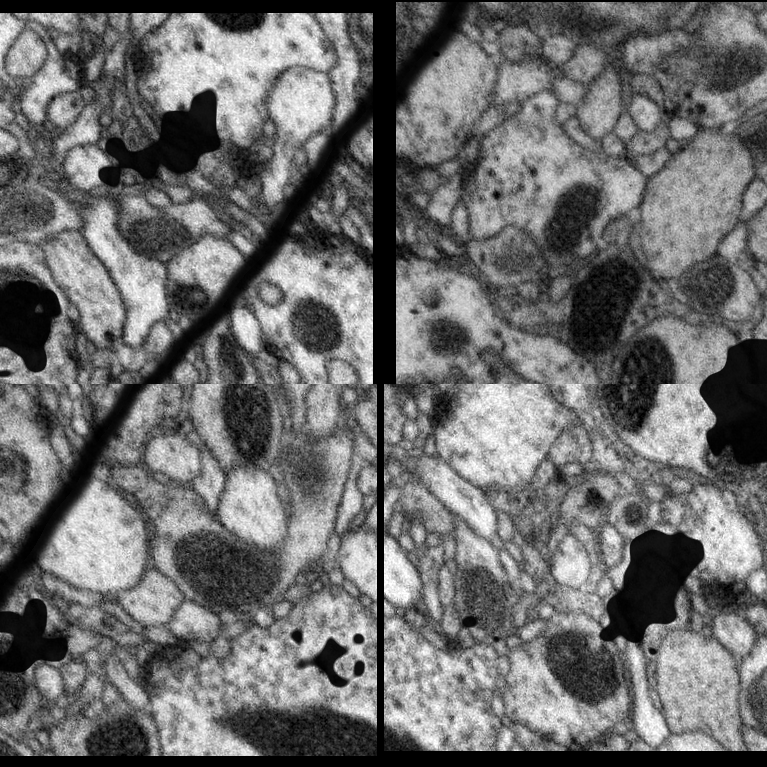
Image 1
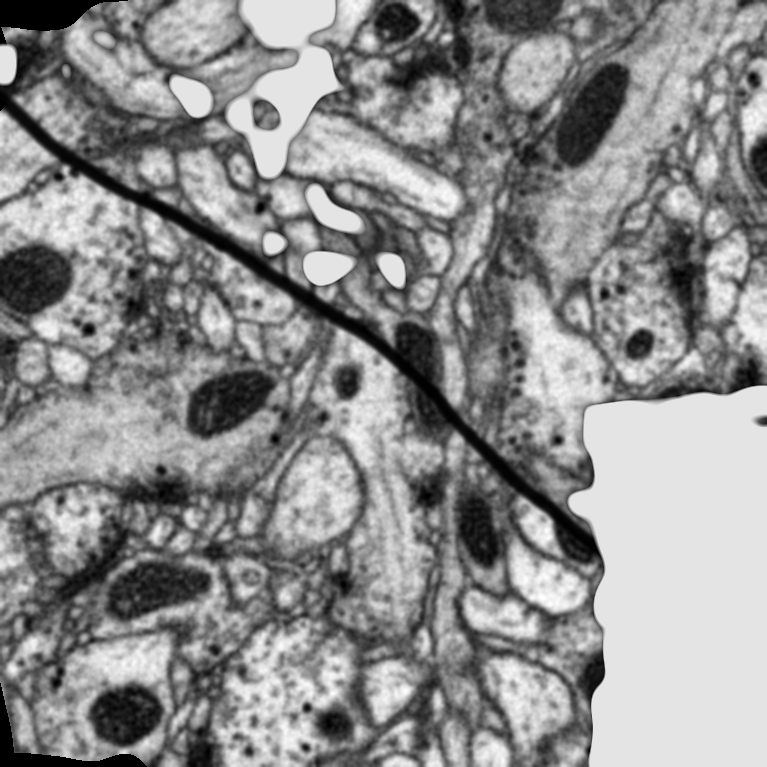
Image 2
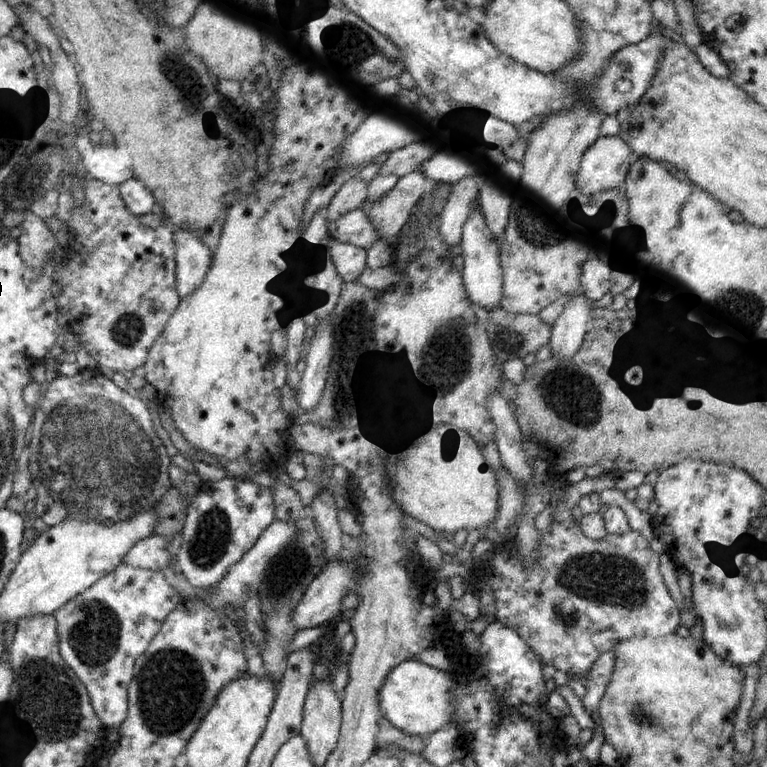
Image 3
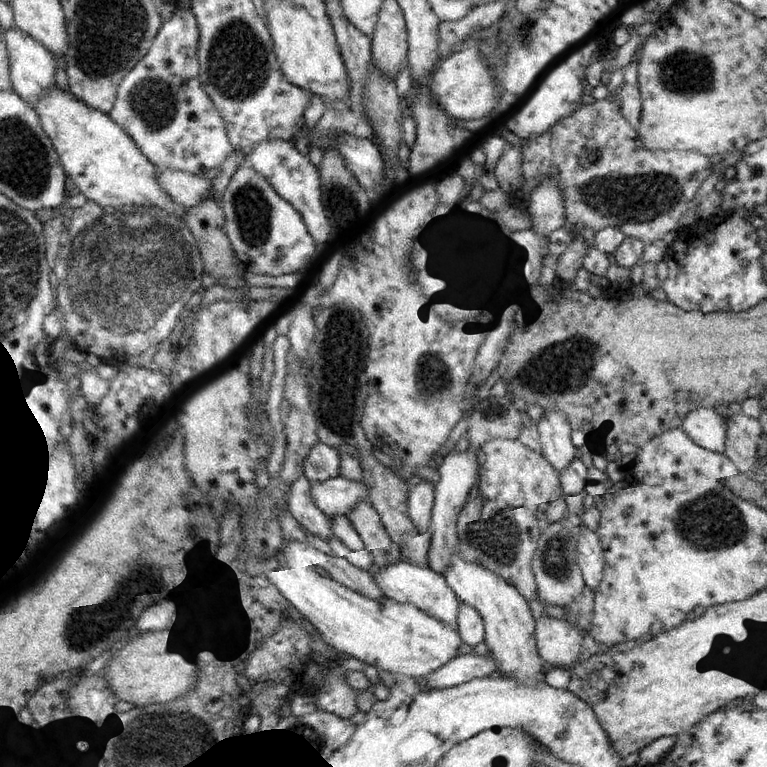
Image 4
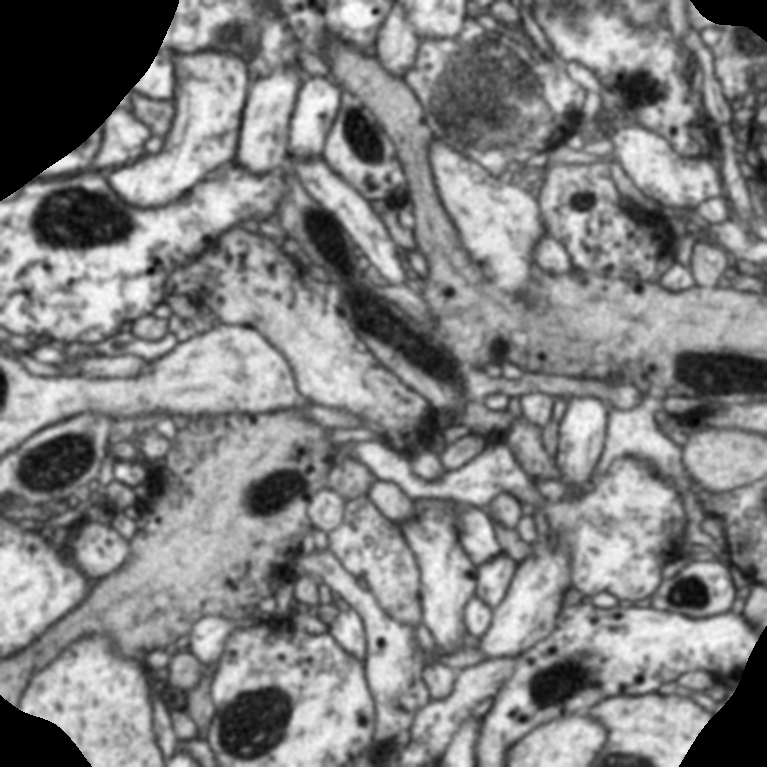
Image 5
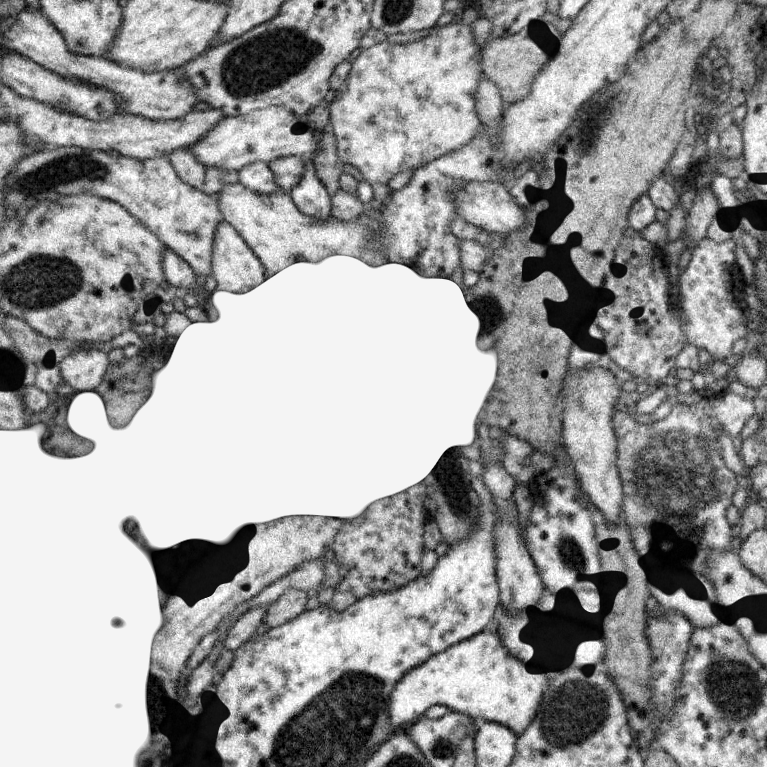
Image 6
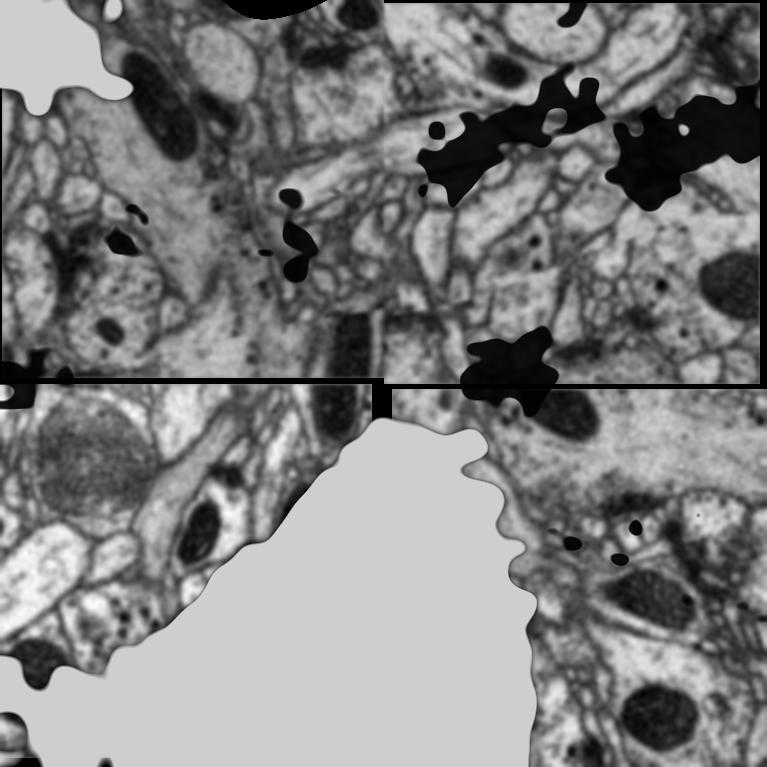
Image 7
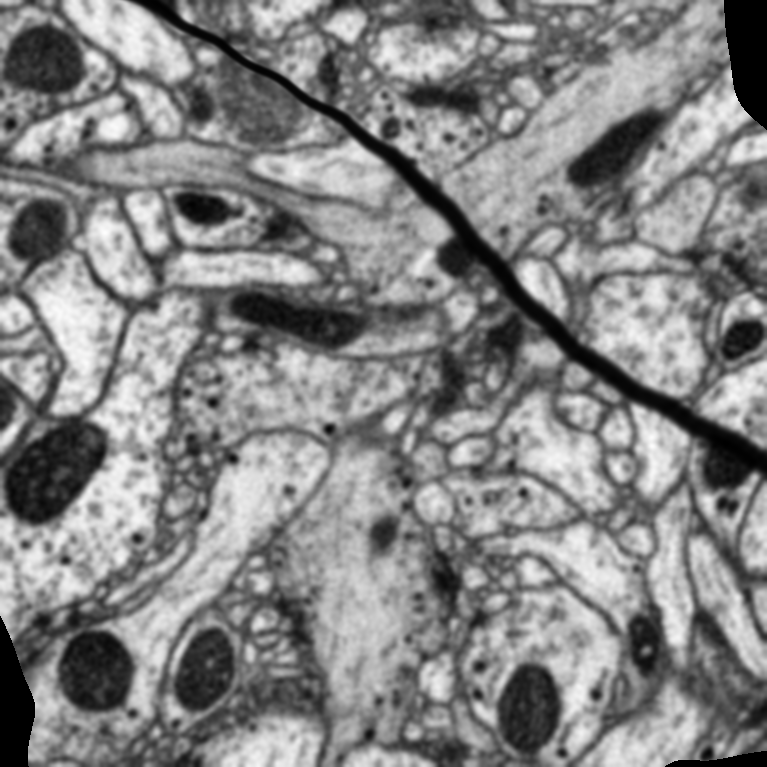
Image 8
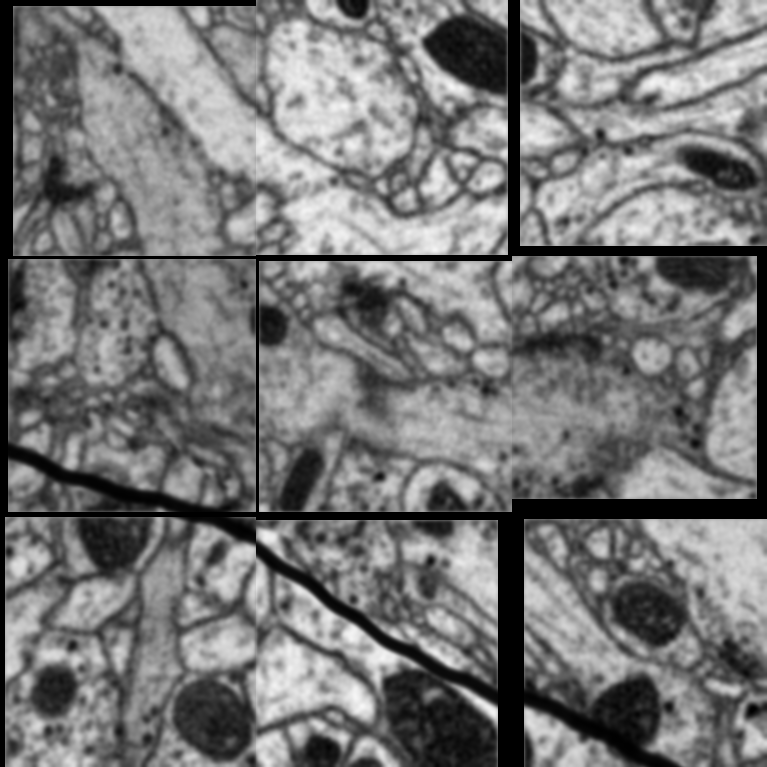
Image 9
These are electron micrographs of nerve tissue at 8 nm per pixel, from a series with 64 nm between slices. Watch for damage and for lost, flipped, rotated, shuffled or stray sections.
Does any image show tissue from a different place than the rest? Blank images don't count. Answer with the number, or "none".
1

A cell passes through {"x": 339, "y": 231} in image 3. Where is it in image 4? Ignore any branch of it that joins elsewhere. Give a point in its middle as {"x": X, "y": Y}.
{"x": 336, "y": 496}

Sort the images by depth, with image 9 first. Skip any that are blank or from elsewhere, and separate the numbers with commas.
9, 6, 8, 5, 7, 2, 4, 3

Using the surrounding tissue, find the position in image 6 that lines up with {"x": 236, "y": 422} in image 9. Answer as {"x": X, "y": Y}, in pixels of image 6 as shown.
{"x": 517, "y": 411}

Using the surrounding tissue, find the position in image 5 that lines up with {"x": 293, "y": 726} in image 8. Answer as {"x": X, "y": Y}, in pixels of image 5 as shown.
{"x": 78, "y": 568}

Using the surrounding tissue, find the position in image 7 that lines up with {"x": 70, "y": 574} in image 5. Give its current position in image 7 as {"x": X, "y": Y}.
{"x": 743, "y": 523}

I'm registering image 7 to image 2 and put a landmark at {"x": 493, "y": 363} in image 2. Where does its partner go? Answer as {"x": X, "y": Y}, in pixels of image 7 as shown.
{"x": 278, "y": 344}

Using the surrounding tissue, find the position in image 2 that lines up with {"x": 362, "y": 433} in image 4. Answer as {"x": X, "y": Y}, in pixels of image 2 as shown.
{"x": 386, "y": 332}

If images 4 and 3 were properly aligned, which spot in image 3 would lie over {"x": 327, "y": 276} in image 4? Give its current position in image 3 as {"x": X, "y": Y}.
{"x": 323, "y": 460}

